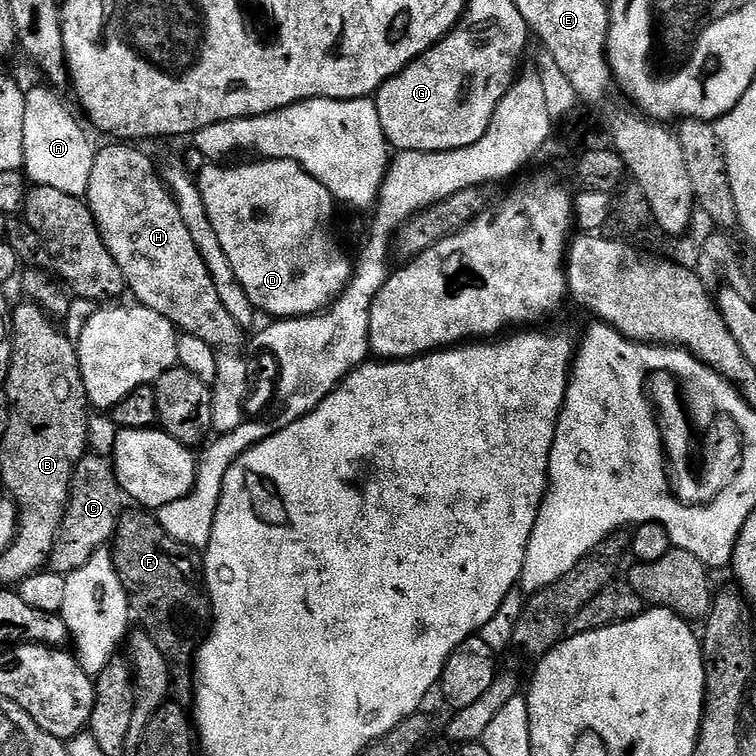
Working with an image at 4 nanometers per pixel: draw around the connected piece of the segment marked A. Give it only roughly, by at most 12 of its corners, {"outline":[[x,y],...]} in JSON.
{"outline":[[51,87],[25,91],[22,170],[85,197],[94,166]]}

